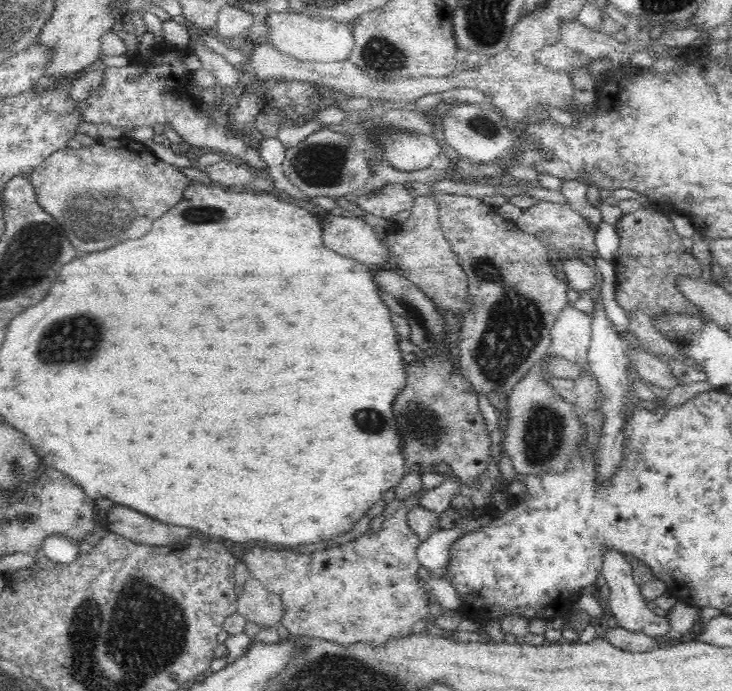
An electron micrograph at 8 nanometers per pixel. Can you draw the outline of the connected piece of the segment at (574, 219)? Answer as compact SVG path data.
M540 201L536 206L523 210L522 215L515 221L518 229L533 234L536 238L540 233L546 231L549 234L549 240L545 241L545 248L550 254L550 263L556 271L558 277L562 277L567 282L565 270L561 265L566 257L576 257L580 250L586 250L586 253L592 255L597 251L595 227L590 227L588 223L574 211L569 205L556 204L552 202Z

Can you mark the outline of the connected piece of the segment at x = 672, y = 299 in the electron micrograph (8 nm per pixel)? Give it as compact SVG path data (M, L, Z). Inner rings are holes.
M641 207L636 212L623 214L622 218L615 224L616 232L620 236L620 248L618 257L615 258L615 300L626 311L626 315L644 313L652 319L657 317L668 317L669 315L698 315L704 319L707 315L693 302L690 302L684 293L680 291L676 280L682 278L700 279L702 264L690 250L682 244L683 237L678 234L673 222L663 212Z

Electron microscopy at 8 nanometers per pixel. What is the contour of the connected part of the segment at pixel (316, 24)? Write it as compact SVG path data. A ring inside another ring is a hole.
M270 12L264 20L268 25L266 40L276 50L303 60L304 62L342 62L350 56L354 48L352 26L342 24L334 19L315 19L314 17L290 12Z

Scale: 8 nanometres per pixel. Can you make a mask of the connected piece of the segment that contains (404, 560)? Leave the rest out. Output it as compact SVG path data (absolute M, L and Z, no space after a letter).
M420 493L404 500L395 498L385 504L385 520L379 531L369 529L364 536L330 550L302 554L289 548L252 548L248 554L241 556L241 560L244 558L242 562L251 576L258 579L266 590L281 596L284 614L280 623L291 635L320 638L342 646L362 642L384 646L390 638L410 636L414 622L427 620L428 605L433 599L418 579L420 563L416 552L421 540L408 524L408 512L419 505L419 498Z

